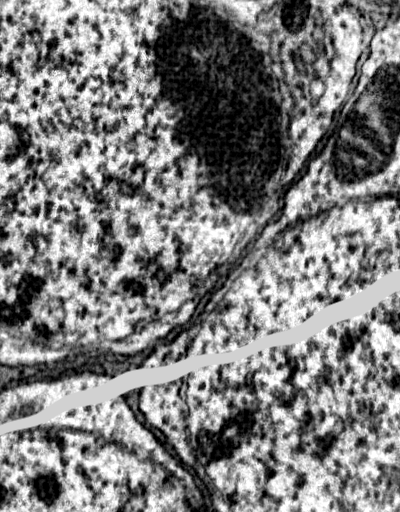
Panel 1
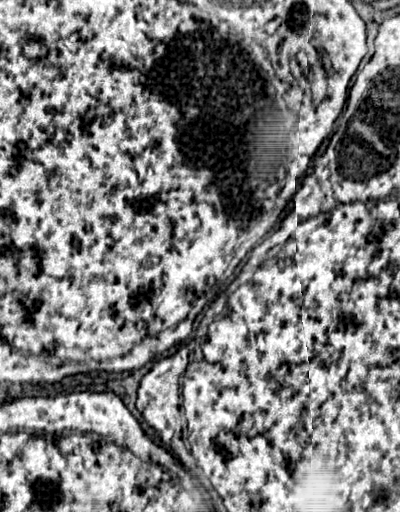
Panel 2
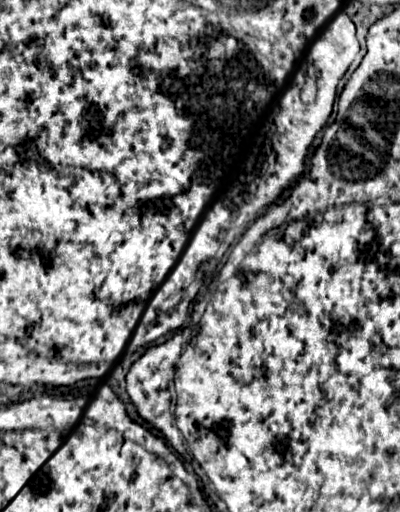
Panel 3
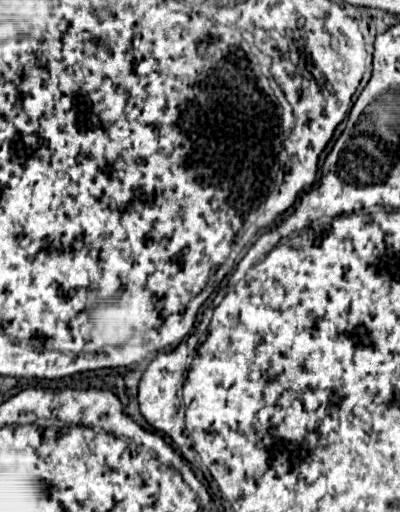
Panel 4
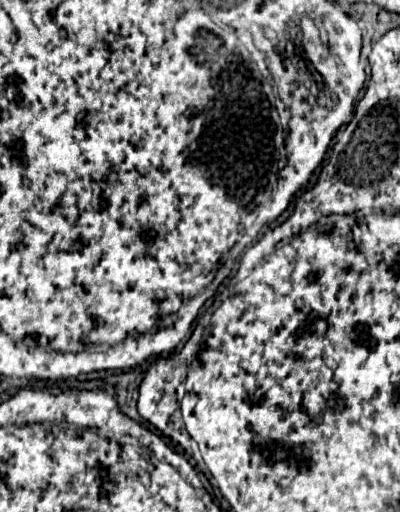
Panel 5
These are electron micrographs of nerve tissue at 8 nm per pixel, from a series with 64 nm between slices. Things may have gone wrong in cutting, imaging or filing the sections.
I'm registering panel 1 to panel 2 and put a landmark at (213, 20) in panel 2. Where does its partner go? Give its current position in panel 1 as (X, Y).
(211, 8)

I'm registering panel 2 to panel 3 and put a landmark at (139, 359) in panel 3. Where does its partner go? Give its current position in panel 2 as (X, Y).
(148, 373)

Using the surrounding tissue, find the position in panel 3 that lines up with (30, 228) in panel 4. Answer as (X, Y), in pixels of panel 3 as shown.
(37, 234)

